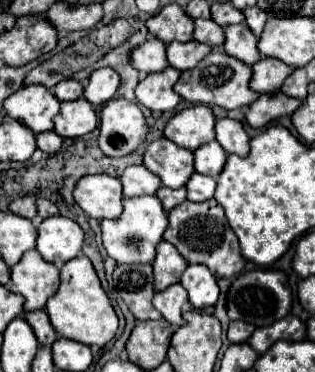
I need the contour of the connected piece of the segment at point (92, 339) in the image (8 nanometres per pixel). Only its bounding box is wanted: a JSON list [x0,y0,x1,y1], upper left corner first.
[45,255,117,347]

